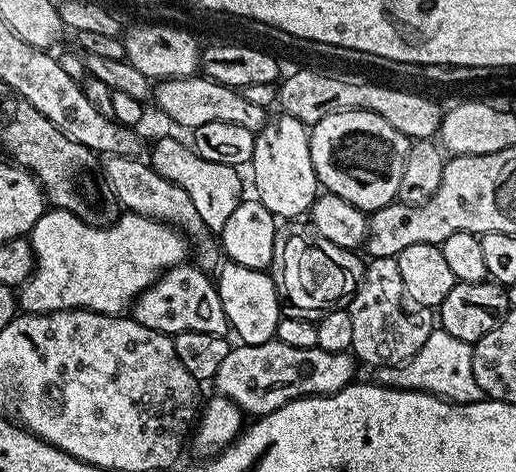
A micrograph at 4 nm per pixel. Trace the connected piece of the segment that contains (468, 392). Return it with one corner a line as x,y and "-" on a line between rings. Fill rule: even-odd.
442,328
432,330
429,340
421,344
421,348
408,362
402,366
381,366
374,371
373,378
378,385
395,386
399,390
420,390
426,394
435,394
448,402
481,402
485,395
473,378
472,343
457,340
457,336
449,336

